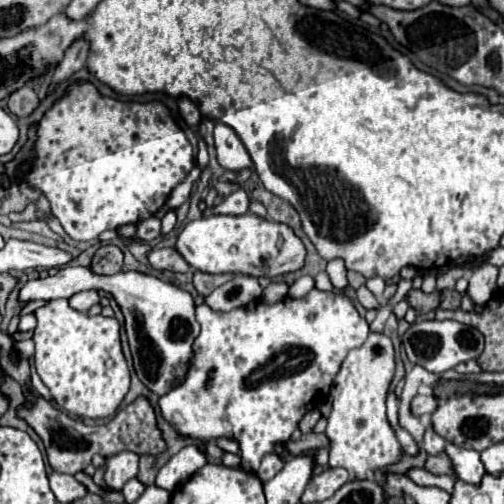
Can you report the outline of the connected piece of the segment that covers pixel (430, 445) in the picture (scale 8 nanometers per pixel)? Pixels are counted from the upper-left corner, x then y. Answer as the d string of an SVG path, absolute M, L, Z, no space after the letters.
M428 425L426 433L424 433L424 441L422 441L424 451L430 453L430 455L438 455L438 453L444 451L444 445L446 445L446 441Z

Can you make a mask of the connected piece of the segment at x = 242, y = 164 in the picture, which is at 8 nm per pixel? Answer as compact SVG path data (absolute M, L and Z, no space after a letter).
M216 123L214 127L214 145L218 153L218 163L224 169L238 173L246 167L252 167L252 159L246 147L238 139L238 135L234 135L234 131L230 131L230 127L226 127L224 123Z

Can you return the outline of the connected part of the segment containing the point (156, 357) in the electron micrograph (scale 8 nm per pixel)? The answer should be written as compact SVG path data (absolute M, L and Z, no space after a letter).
M66 265L54 277L34 279L28 281L20 289L22 301L36 301L36 299L68 299L74 293L94 289L104 291L114 297L122 315L124 315L124 329L128 335L134 369L138 379L156 395L166 395L170 387L176 387L184 381L190 363L194 361L194 339L198 337L198 321L196 321L196 305L188 291L180 289L178 285L166 283L154 275L144 275L138 271L120 271L116 275L104 277L88 271L88 267L72 267Z

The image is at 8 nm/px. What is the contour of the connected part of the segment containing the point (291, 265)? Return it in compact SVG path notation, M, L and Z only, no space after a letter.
M252 213L212 215L208 219L192 221L178 235L176 249L194 269L204 273L244 273L252 277L266 275L270 279L278 279L300 271L306 261L306 247L290 225L268 221Z

